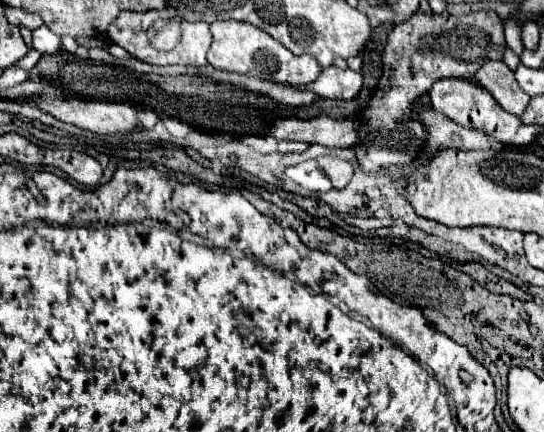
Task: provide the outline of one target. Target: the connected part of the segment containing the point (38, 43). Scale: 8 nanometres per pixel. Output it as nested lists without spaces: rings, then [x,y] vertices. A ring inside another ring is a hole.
[[[45,24],[35,28],[35,30],[31,30],[31,44],[41,54],[55,54],[61,48],[59,38]]]

